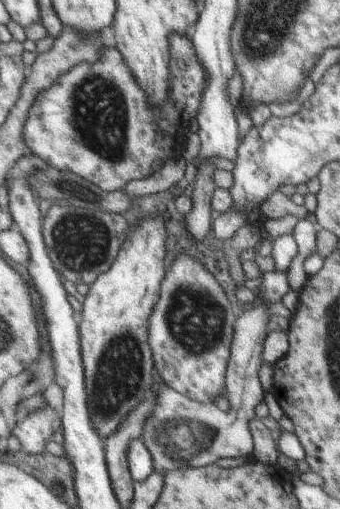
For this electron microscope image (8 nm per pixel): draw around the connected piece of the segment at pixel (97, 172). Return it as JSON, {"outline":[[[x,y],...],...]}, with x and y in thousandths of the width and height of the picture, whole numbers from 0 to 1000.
{"outline":[[[509,65],[497,77],[497,100],[497,194],[444,210],[432,202],[426,179],[385,151],[368,112],[338,86],[318,83],[291,120],[215,132],[150,175],[115,183],[103,206],[88,214],[74,250],[79,289],[91,289],[91,299],[132,322],[179,336],[209,336],[315,377],[365,371],[379,354],[429,348],[474,334],[488,312],[515,312],[538,301],[532,285],[550,261],[550,242],[574,234],[591,187],[603,179],[603,139],[574,112],[562,79]]]}

